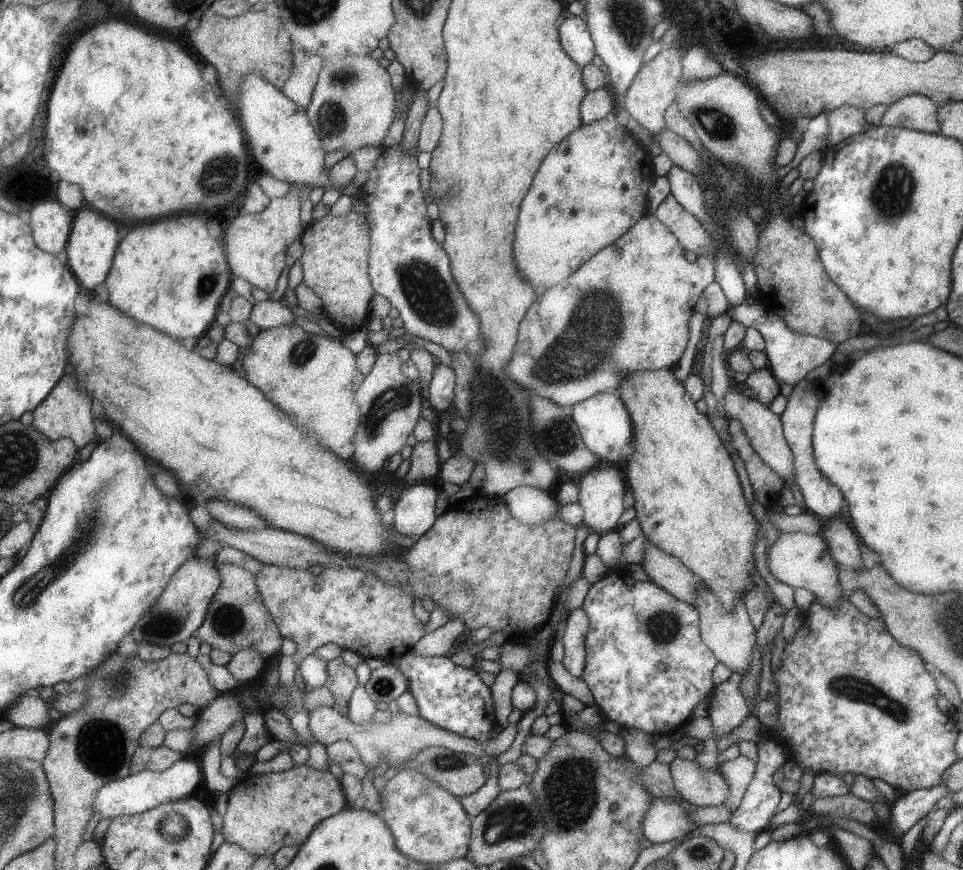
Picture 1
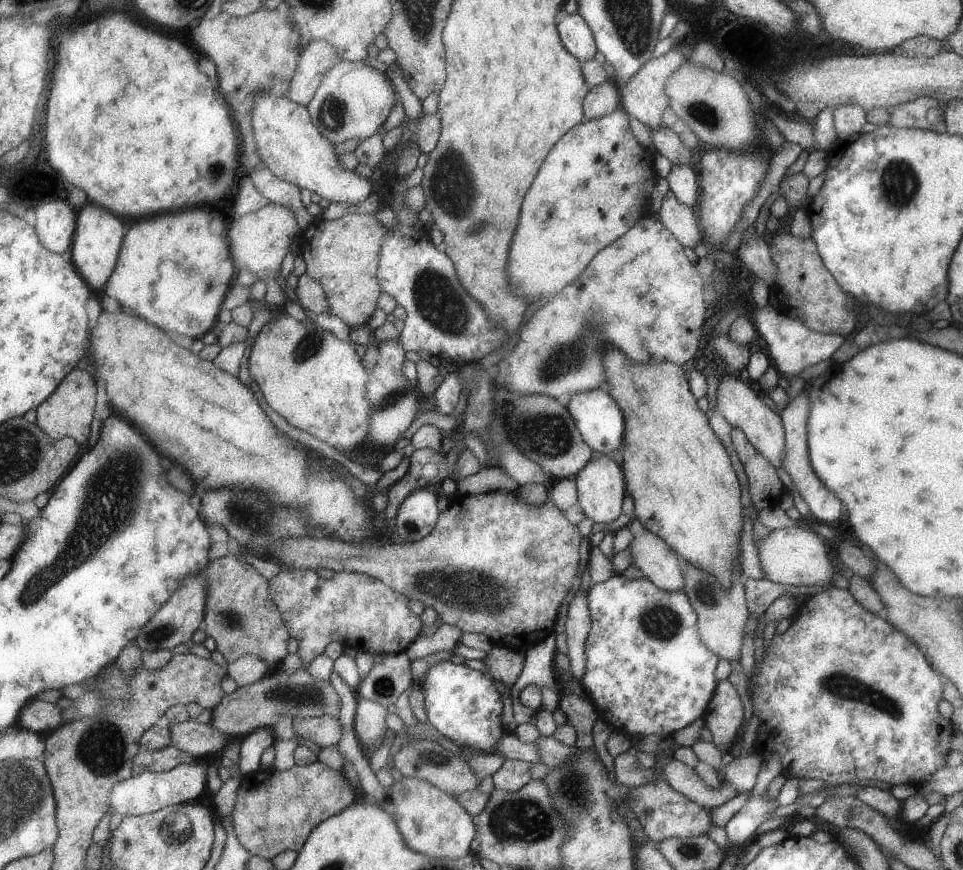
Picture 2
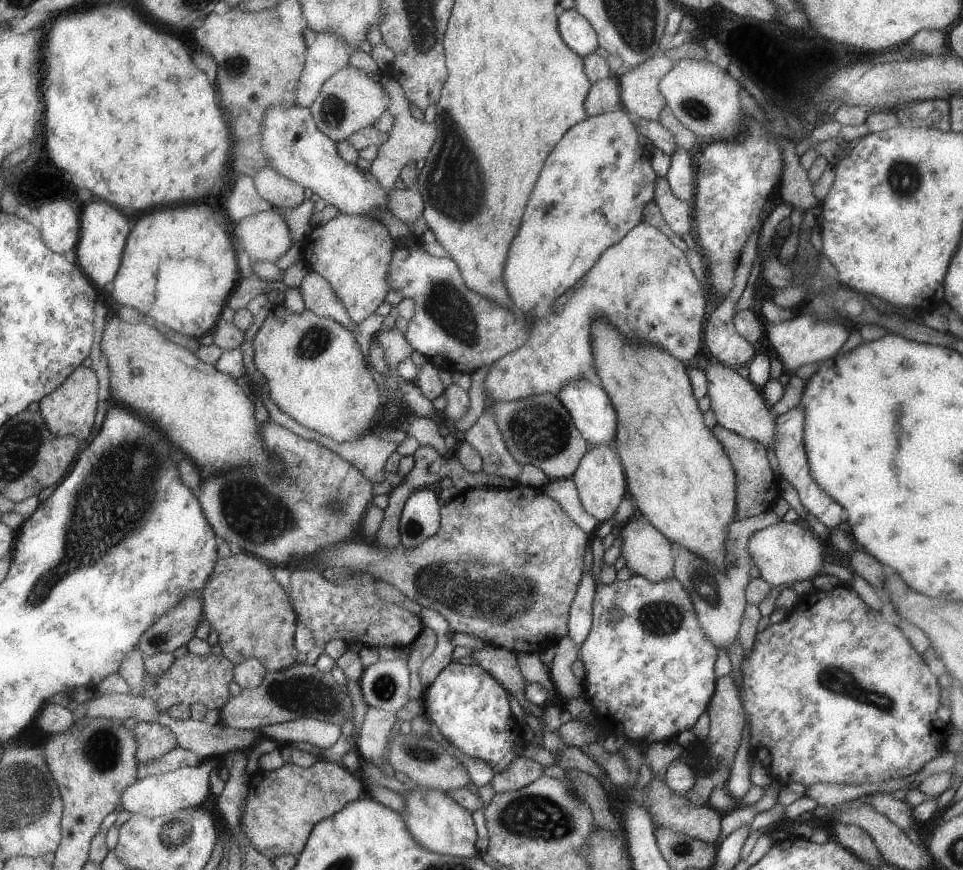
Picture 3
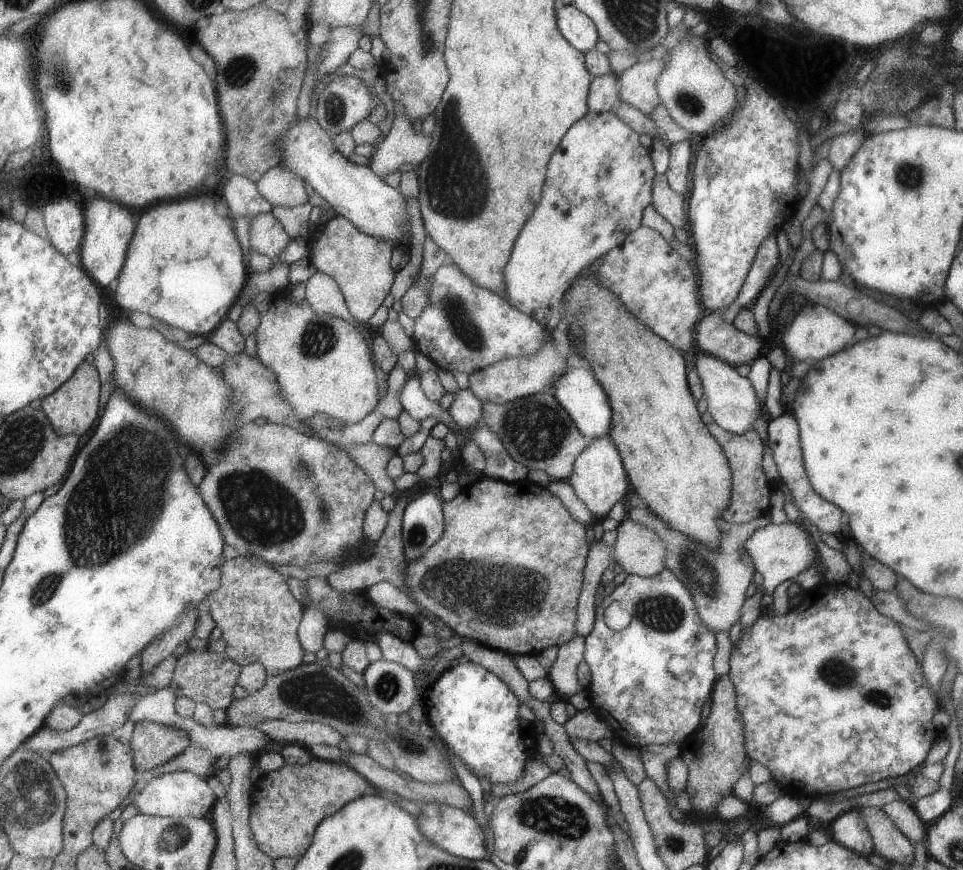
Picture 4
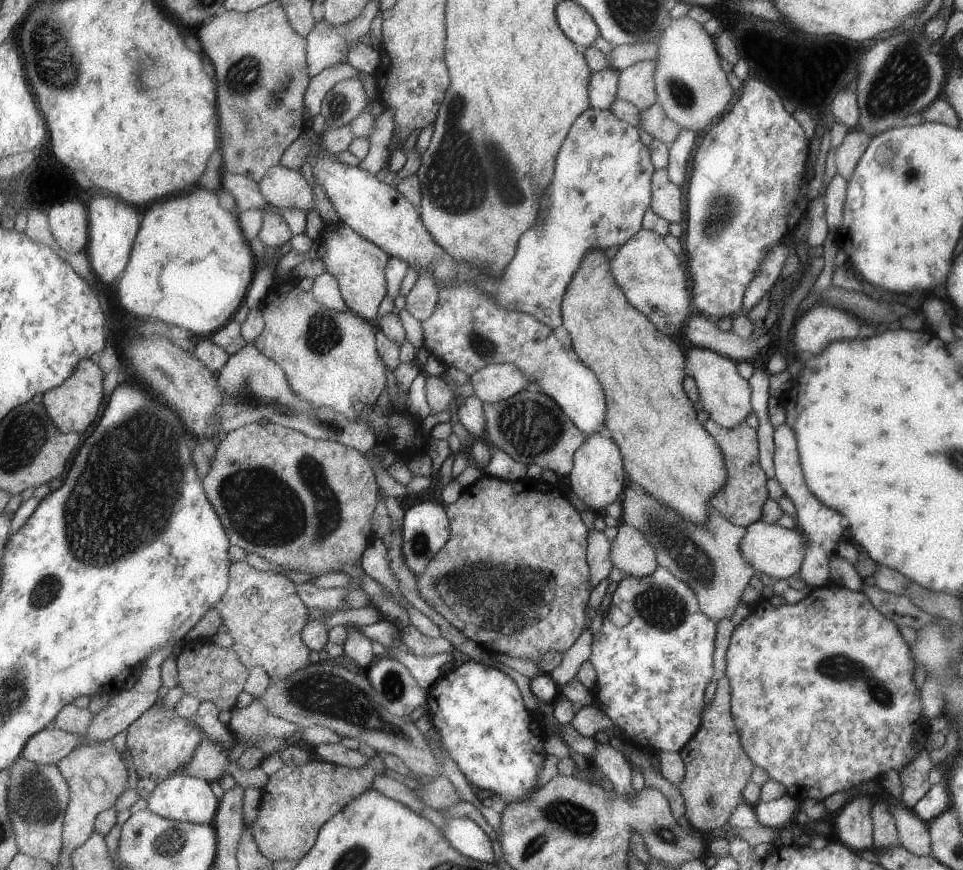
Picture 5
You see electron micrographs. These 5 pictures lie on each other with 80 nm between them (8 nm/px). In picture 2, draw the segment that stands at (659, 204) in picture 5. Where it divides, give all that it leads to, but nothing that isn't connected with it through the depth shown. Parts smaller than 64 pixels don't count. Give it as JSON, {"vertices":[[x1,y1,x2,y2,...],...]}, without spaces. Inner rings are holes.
{"vertices":[[667,190,657,208,660,223,684,247,695,247,704,242,703,232,698,226,696,209,679,203,675,195]]}

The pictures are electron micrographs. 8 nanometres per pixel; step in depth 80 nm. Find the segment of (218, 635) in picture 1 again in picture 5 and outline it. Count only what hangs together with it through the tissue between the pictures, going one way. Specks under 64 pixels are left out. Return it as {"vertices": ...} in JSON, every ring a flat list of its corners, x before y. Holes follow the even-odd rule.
{"vertices":[[241,561,232,564,230,570,230,587,226,595,216,604,215,608,222,614,228,634,233,638,233,648,248,669,263,667,271,680,294,677,297,672,311,664,309,656,311,649,307,646,302,632,309,621,310,609,303,602,298,591,298,584,293,584,289,578,273,571,259,571,252,568,247,562]]}

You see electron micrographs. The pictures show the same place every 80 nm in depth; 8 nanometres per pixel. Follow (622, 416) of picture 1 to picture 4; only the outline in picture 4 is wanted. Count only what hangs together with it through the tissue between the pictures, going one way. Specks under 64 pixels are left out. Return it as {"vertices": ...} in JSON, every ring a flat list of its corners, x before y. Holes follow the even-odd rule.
{"vertices":[[567,368,567,372,563,376,559,376,557,382,553,382,550,392,552,396,555,396,559,405,570,414,579,433,590,441,597,440,601,436,608,437,611,410,609,410,609,404,607,404,607,398,603,394,601,386,597,384,597,379,591,376,585,368]]}

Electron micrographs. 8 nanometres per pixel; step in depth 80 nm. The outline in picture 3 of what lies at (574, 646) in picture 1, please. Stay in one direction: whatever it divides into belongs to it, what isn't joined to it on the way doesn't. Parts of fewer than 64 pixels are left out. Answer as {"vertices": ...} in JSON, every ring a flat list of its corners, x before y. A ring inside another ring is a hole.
{"vertices":[[590,571,583,574,582,583,579,584,577,595,571,604,566,636,577,648,585,641,592,626,592,603,596,583,591,575]]}

